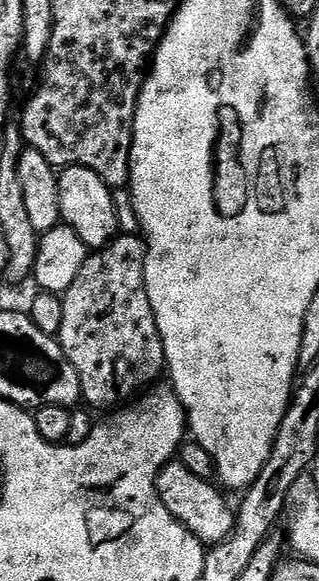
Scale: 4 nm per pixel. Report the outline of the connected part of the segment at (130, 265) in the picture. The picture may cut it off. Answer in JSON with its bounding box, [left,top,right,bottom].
[57,234,165,409]

